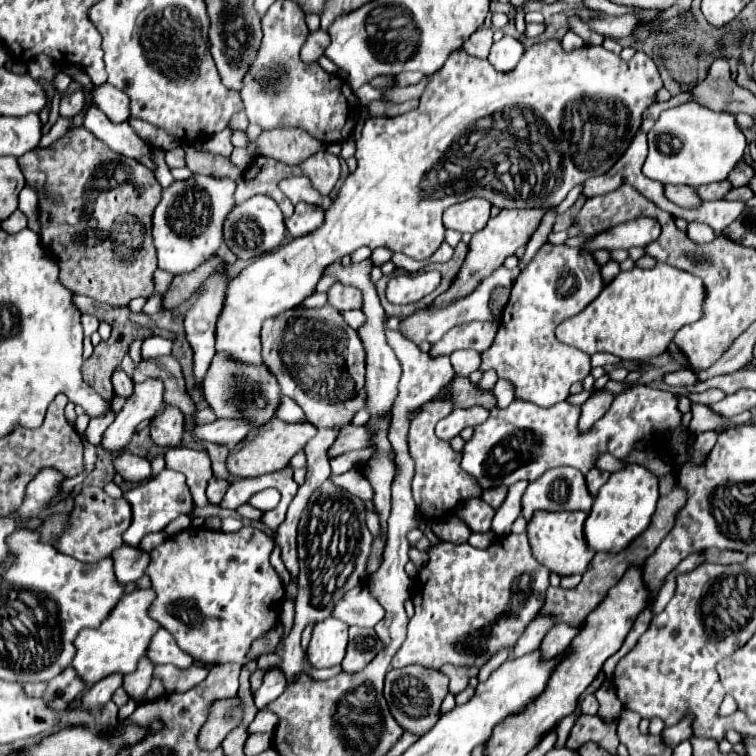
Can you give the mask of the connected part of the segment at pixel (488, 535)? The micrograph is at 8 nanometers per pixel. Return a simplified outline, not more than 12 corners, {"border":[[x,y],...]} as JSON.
{"border":[[494,530],[472,534],[468,542],[474,548],[488,548],[496,538]]}

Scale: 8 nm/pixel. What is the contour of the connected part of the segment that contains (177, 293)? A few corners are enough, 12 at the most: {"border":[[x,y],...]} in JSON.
{"border":[[214,256],[188,274],[172,278],[162,308],[188,300],[212,270],[224,262]]}

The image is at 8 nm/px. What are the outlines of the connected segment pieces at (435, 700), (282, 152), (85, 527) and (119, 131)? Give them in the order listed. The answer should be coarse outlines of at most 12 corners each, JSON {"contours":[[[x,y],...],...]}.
{"contours":[[[424,666],[390,670],[394,720],[426,734],[440,718],[448,676]],[[300,128],[256,138],[258,156],[298,164],[324,144]],[[84,486],[54,548],[98,562],[120,548],[132,510]],[[92,106],[88,128],[110,150],[152,159],[153,147],[130,124],[114,124]]]}

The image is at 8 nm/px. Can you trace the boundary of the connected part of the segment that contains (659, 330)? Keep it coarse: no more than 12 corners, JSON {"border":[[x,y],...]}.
{"border":[[620,272],[556,338],[646,360],[700,320],[704,282]]}

